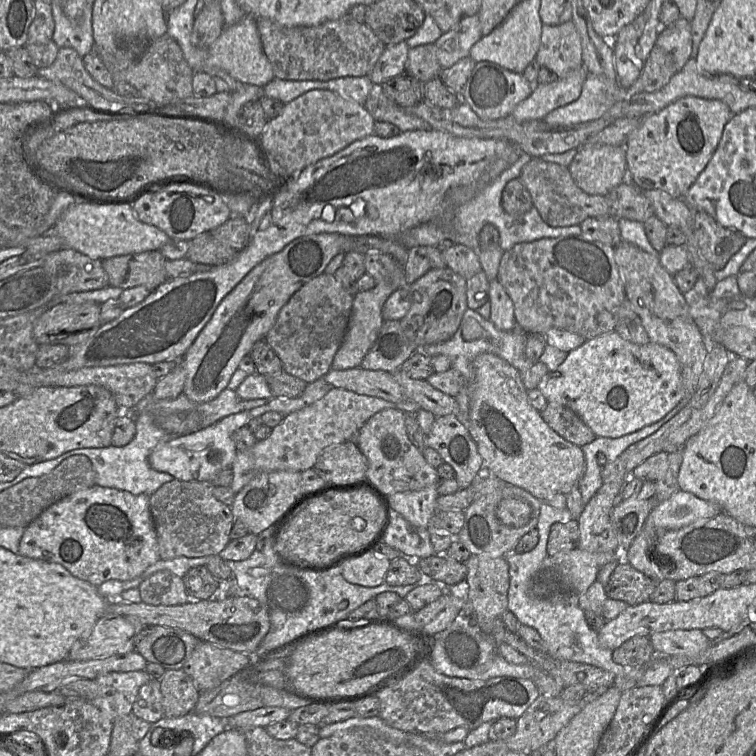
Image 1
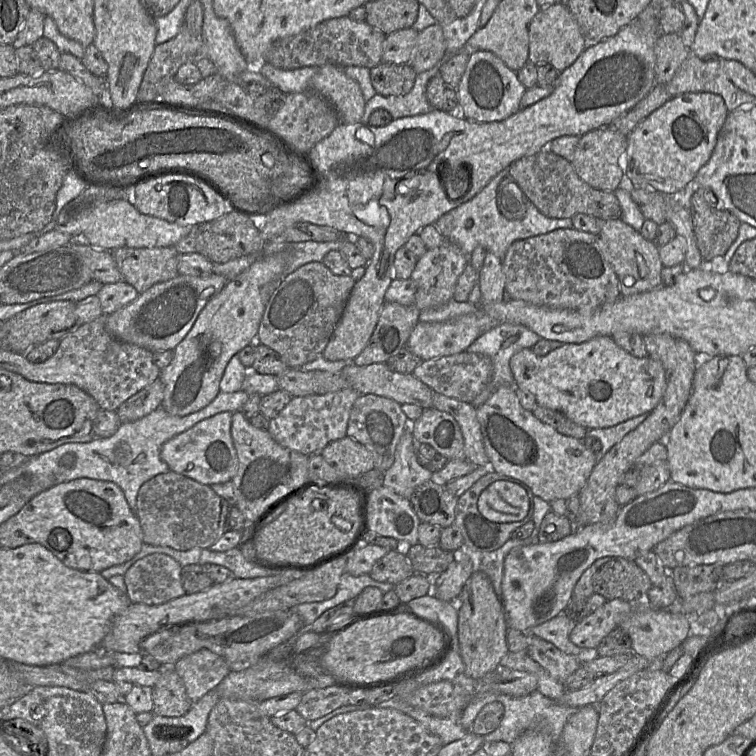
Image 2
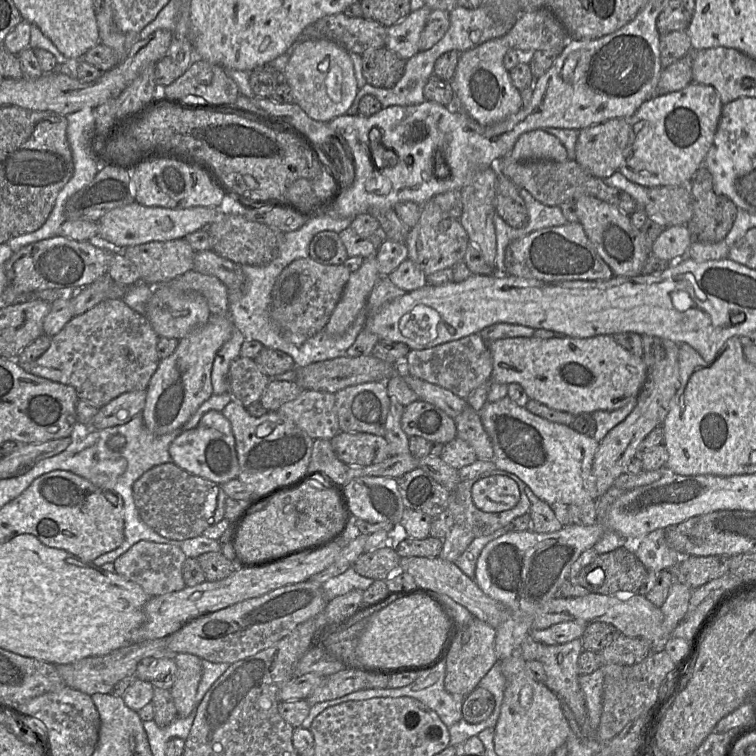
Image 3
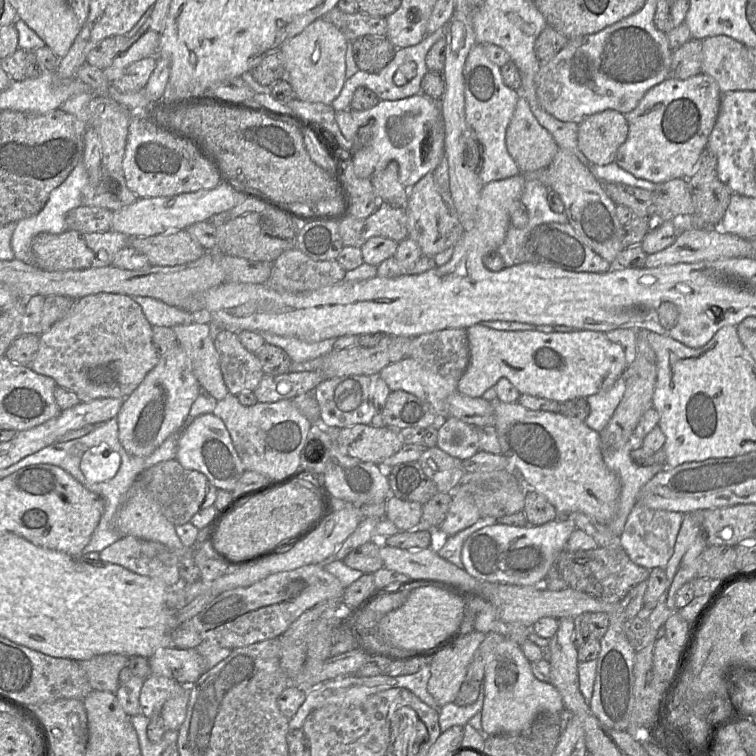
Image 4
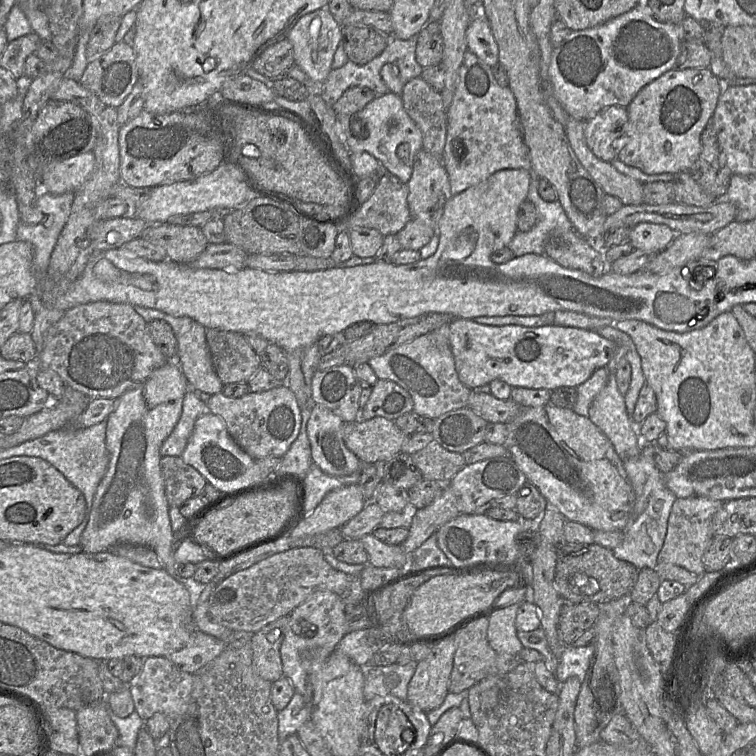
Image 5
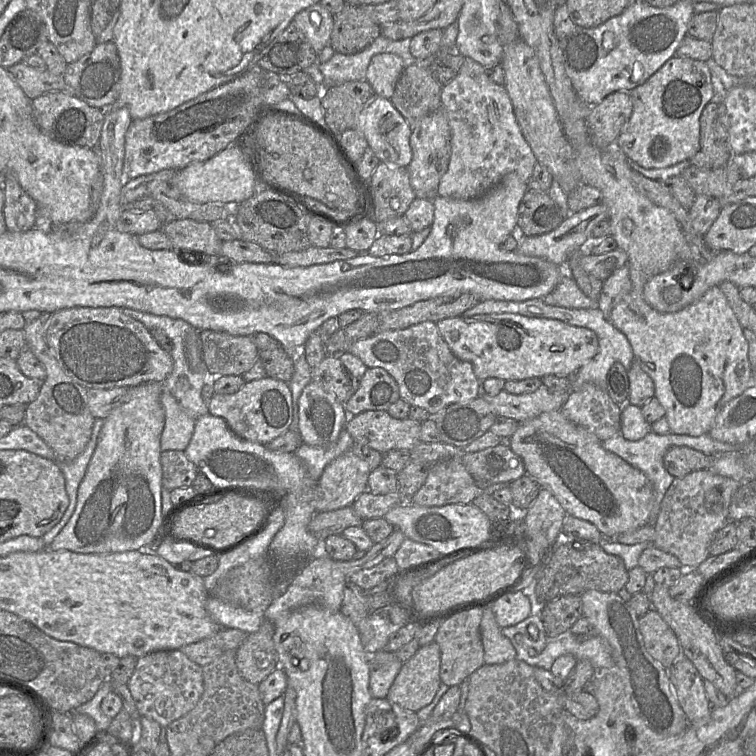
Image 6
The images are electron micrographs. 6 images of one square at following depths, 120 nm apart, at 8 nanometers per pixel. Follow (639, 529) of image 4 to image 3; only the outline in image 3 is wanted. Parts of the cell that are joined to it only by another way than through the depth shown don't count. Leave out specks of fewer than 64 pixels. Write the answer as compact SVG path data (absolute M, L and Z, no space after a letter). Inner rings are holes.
M657 529L642 540L625 540L623 547L632 551L648 571L669 570L681 561L681 557L668 546L665 533L665 529Z

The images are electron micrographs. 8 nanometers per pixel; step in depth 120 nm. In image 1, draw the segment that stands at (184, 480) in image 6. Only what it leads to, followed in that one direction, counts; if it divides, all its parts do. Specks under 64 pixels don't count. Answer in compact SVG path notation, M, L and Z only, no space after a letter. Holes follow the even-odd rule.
M173 479L149 495L149 506L162 560L219 555L230 541L231 508L211 494L209 483Z

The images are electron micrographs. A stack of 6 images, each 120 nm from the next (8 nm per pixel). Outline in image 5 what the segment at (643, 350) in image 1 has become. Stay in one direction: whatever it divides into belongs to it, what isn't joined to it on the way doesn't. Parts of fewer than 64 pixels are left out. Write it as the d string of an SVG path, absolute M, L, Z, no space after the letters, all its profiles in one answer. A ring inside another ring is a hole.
M456 318L449 328L449 347L458 377L472 391L495 379L511 387L549 391L559 387L576 388L596 370L606 367L616 352L613 341L595 331L574 327L490 326L472 319Z

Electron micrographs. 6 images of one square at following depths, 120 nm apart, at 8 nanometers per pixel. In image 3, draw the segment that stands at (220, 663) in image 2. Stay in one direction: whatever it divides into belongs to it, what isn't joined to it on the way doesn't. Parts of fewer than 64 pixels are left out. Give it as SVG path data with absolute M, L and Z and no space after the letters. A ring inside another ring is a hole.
M176 654L177 674L170 689L177 715L187 718L195 710L195 698L202 677L202 659L192 654Z

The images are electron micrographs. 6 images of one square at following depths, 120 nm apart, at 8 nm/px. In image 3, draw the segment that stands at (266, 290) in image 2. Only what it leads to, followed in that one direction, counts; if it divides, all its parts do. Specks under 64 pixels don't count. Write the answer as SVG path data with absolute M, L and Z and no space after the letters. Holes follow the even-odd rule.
M212 315L208 322L179 340L176 350L160 360L146 388L141 412L145 426L156 435L165 435L185 424L200 405L213 394L211 381L214 359L230 339L234 325L228 315Z

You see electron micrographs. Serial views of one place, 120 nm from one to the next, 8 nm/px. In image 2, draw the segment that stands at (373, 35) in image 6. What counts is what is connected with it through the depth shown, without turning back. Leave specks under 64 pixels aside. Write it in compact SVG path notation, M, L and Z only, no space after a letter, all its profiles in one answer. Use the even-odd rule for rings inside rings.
M381 62L370 69L370 79L376 93L383 96L398 96L409 93L417 73L407 64Z

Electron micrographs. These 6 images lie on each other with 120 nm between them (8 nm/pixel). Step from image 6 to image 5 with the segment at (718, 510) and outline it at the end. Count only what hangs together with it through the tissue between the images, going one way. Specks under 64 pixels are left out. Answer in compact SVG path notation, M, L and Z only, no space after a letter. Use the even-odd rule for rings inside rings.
M701 496L676 498L669 515L667 533L658 562L678 565L696 575L702 575L705 572L703 555L714 538L712 518L723 504L723 501Z

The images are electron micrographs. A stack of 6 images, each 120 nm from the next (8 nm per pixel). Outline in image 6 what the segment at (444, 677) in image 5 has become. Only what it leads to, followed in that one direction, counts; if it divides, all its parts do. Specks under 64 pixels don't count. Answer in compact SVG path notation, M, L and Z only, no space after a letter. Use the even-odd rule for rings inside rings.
M436 642L420 647L416 654L403 663L398 675L391 685L386 699L401 708L418 712L429 705L442 683L440 678L441 653Z

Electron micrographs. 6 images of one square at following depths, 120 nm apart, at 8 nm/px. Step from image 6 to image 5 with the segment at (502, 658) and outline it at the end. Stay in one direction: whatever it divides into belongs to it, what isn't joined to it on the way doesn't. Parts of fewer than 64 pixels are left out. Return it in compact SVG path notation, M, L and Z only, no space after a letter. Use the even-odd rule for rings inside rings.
M519 604L497 608L488 617L488 641L498 654L519 655L524 647L517 634L518 608Z

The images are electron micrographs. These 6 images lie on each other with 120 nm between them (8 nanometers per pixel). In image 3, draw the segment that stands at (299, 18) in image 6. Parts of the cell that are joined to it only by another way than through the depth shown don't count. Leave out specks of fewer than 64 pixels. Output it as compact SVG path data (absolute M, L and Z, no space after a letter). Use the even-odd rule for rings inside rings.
M319 39L298 40L288 54L283 78L292 89L294 103L309 117L324 123L346 115L359 90L349 53L330 40Z

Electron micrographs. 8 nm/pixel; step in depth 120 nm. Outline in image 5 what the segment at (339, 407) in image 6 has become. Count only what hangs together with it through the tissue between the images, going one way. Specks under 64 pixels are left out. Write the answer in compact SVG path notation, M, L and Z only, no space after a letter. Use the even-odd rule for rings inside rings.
M313 404L307 422L312 462L329 476L359 473L361 461L346 447L343 439L345 423L326 407Z

